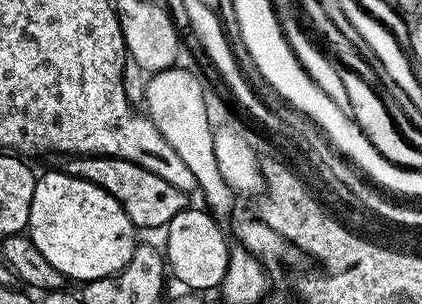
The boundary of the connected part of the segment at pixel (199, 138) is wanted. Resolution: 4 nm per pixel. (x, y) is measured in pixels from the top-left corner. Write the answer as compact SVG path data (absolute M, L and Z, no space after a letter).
M176 65L167 70L156 71L146 80L143 102L147 107L145 111L169 145L173 146L174 152L180 154L185 165L189 166L196 186L201 191L203 189L208 214L216 223L225 225L235 209L237 195L221 177L221 171L217 167L215 129L209 123L204 84L194 70L181 67Z

